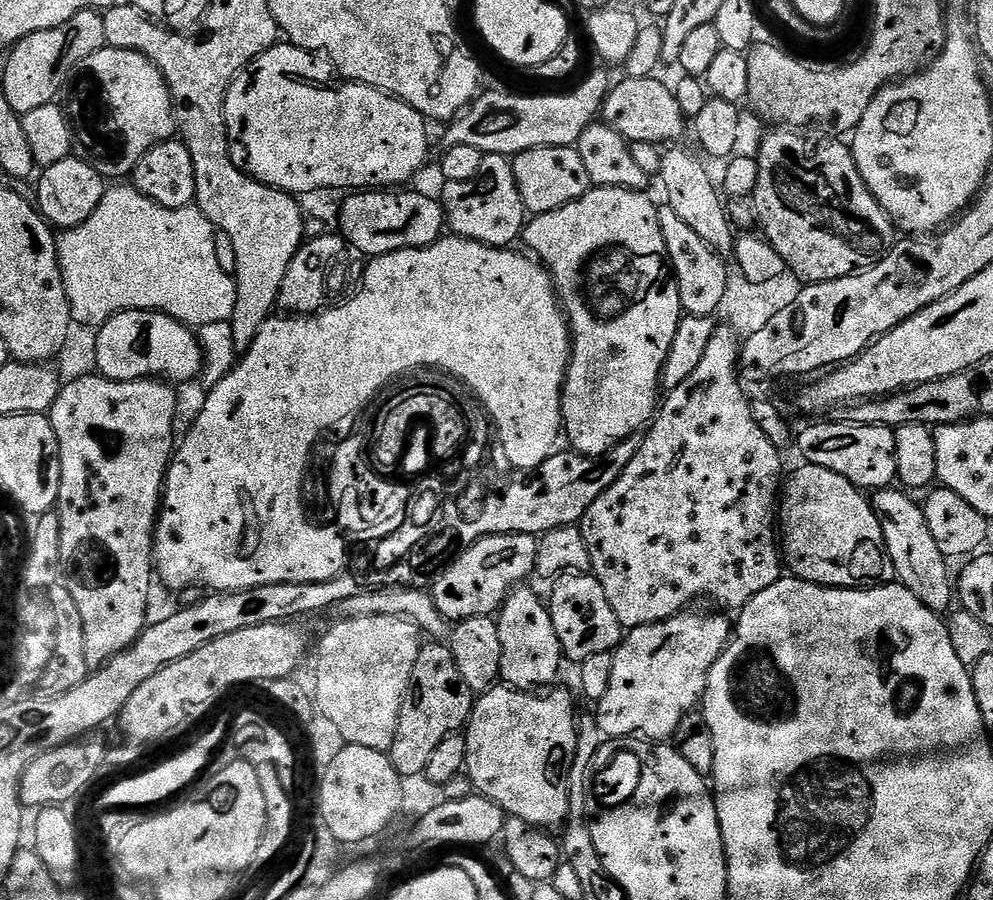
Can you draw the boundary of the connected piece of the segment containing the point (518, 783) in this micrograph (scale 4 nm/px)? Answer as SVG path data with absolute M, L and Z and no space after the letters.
M507 686L489 688L473 703L464 736L464 767L473 789L494 802L511 819L545 830L559 829L568 818L568 779L578 746L576 700L566 689L560 687L553 687L543 694Z

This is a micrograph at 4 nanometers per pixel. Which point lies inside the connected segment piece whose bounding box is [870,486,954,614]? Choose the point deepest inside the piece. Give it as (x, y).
(920, 567)

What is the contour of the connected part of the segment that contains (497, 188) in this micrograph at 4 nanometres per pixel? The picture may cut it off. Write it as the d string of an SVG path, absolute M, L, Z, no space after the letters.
M484 155L474 178L466 178L466 182L447 182L443 187L438 199L444 206L446 228L451 235L482 242L491 248L507 248L521 239L526 213L509 157Z

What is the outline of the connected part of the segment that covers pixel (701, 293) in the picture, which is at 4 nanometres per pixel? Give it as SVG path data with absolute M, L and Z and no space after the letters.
M667 206L660 208L660 225L662 238L666 238L668 262L672 266L672 274L678 282L681 309L689 316L715 317L720 310L722 294L726 294L726 286L730 279L730 268L724 265L725 257L714 251L709 244L702 242L678 214Z

